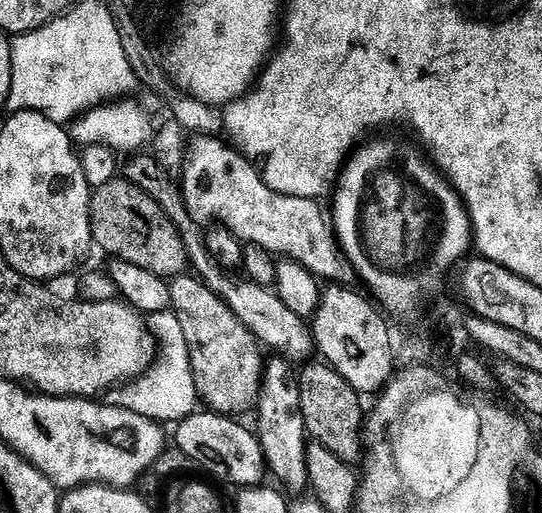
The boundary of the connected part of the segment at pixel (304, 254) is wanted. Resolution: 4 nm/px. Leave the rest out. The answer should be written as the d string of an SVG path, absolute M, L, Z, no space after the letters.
M230 144L211 150L212 223L227 229L248 247L259 246L280 259L304 266L316 279L324 278L324 283L354 287L355 269L343 252L332 215L323 211L323 204L318 198L281 196L281 192L273 192L255 164Z

